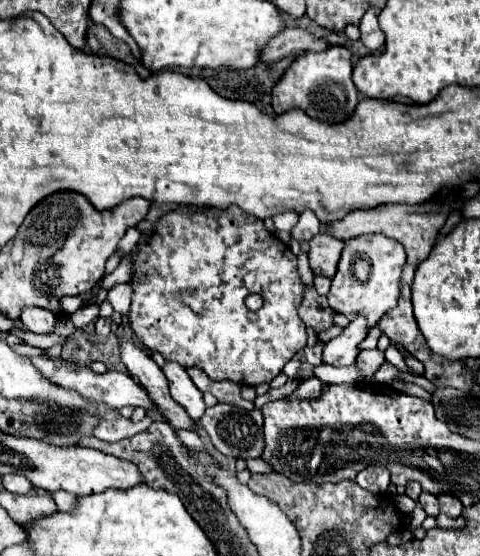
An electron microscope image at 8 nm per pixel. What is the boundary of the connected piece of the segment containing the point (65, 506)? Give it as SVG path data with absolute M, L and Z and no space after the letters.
M59 490L59 492L53 492L53 498L55 498L55 504L57 504L57 508L59 510L73 510L75 508L75 498L77 496L71 496L69 492L63 492L63 490Z

